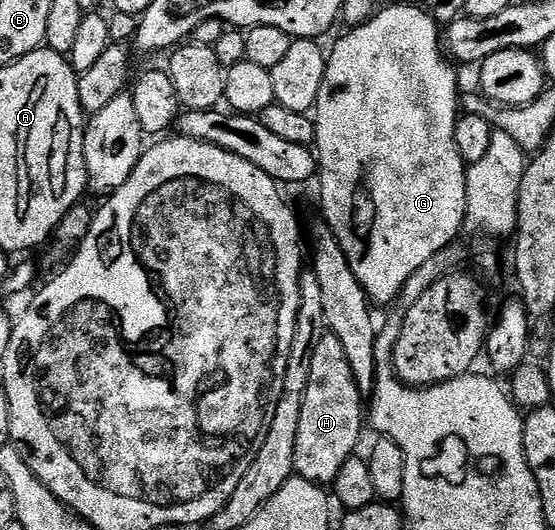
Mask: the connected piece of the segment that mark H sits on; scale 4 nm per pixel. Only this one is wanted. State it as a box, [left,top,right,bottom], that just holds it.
[294,334,364,485]

